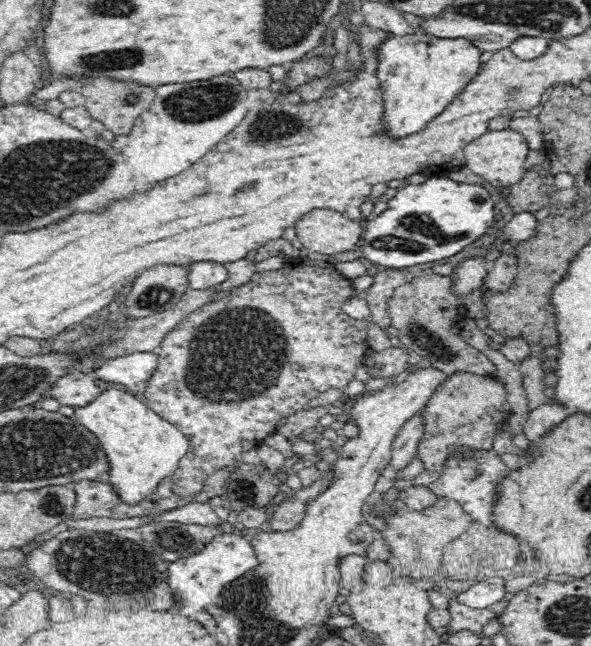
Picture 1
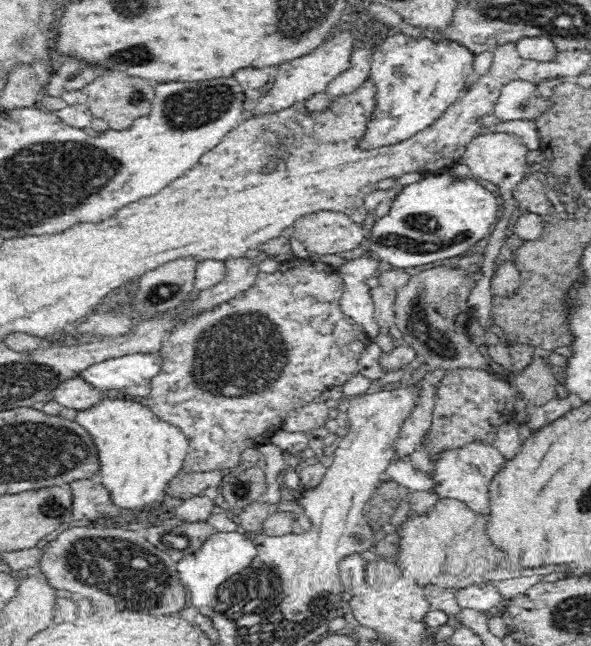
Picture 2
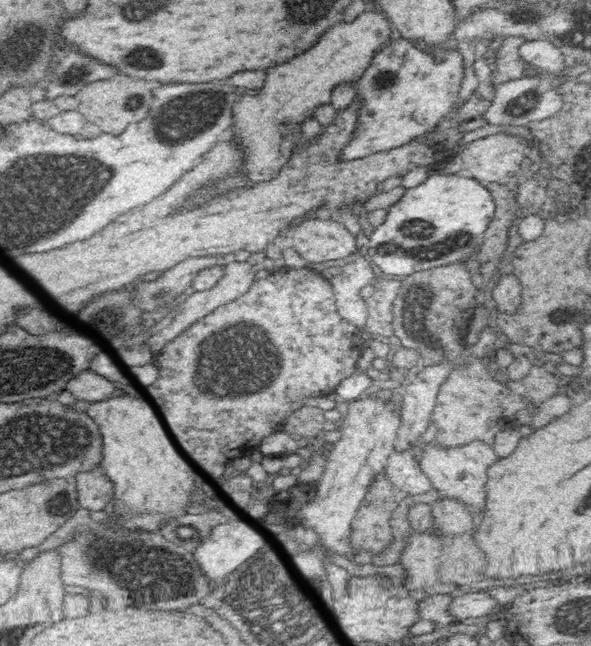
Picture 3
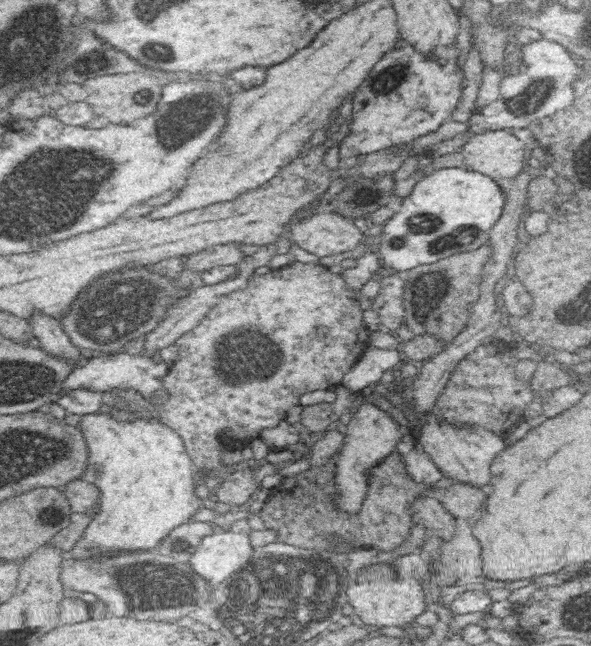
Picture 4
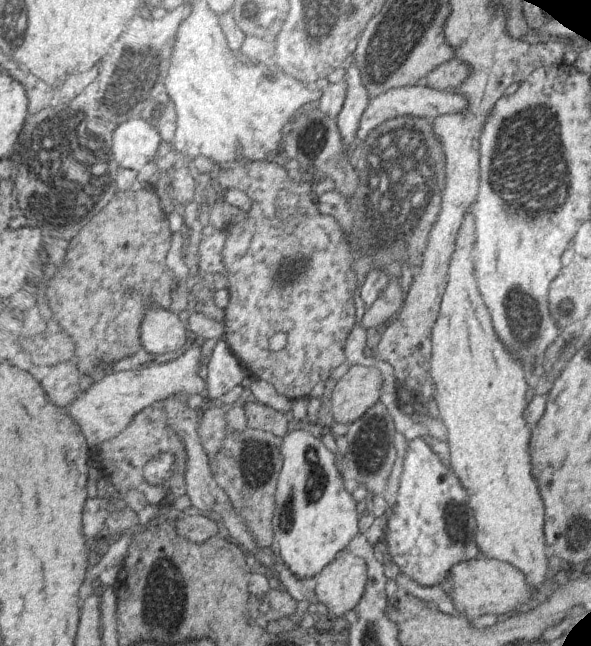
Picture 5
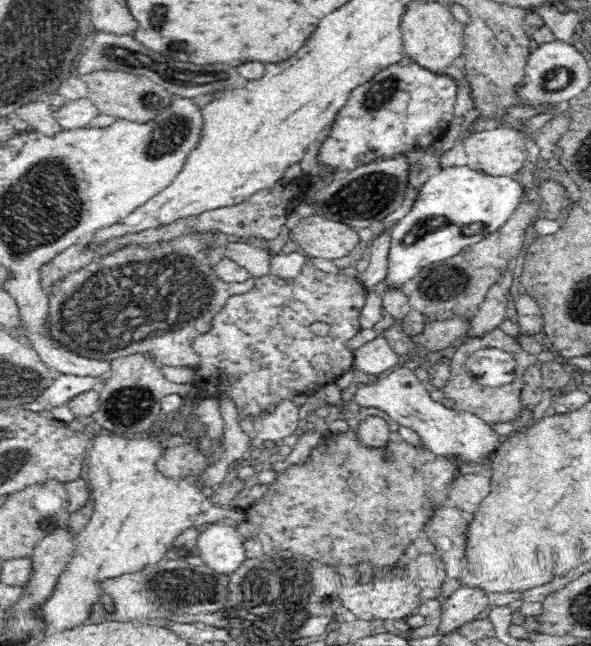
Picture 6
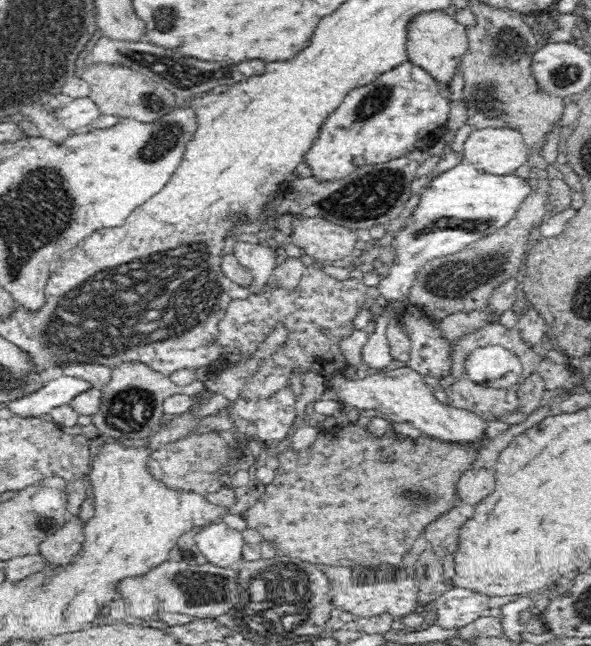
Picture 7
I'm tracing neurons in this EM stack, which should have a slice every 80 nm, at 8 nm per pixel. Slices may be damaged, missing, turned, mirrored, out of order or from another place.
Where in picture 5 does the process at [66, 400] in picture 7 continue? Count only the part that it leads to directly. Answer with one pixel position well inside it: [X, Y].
[355, 99]

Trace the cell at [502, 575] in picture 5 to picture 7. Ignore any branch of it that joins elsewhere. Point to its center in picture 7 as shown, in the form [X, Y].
[437, 43]

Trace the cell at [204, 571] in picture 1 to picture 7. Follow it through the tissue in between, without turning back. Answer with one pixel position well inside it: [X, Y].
[220, 544]

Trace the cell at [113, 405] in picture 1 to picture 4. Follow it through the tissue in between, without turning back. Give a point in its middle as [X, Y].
[146, 483]

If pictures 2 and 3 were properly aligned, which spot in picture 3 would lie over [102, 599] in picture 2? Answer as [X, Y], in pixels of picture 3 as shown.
[108, 593]

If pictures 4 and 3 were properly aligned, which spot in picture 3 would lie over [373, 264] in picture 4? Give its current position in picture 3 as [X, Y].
[365, 272]

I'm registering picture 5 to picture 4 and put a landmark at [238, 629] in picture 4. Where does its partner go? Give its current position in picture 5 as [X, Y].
[60, 119]

